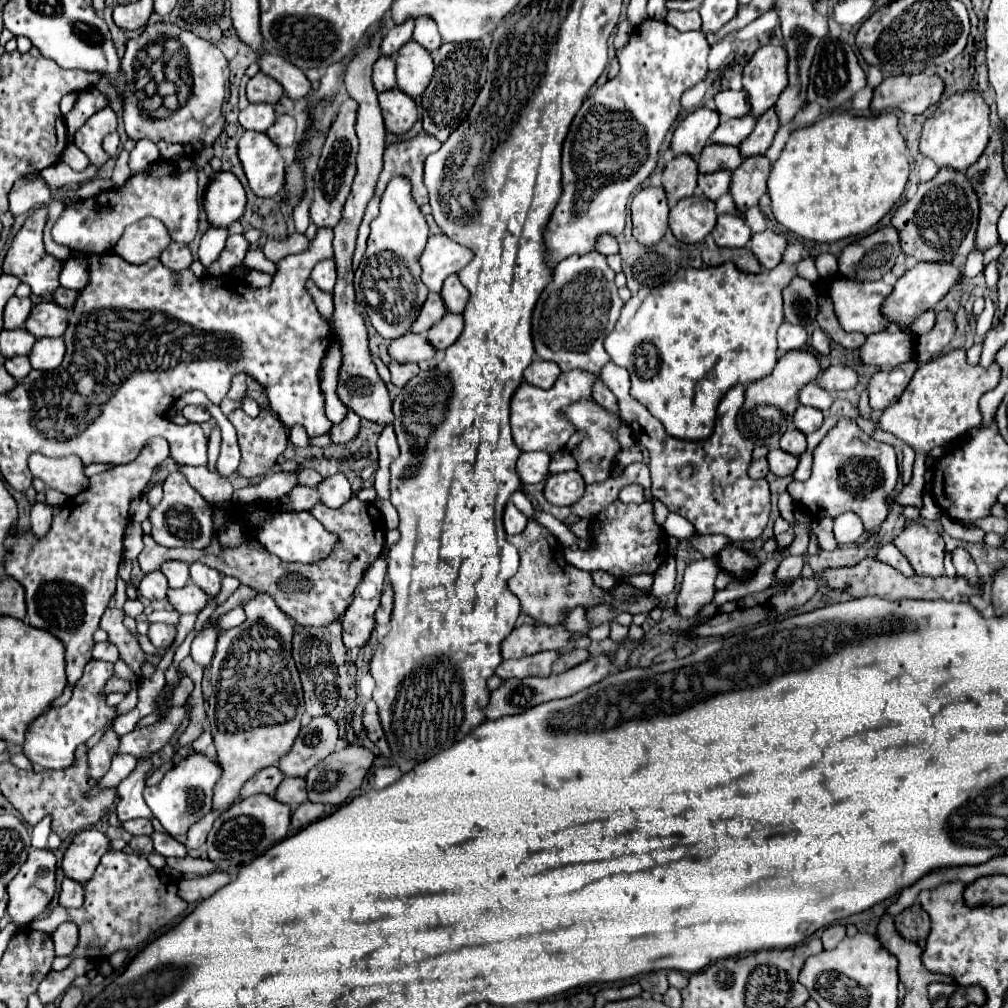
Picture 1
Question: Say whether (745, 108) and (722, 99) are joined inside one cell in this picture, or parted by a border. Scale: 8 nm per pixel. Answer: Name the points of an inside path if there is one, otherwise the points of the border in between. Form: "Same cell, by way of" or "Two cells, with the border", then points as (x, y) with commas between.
Same cell, by way of (737, 109)

